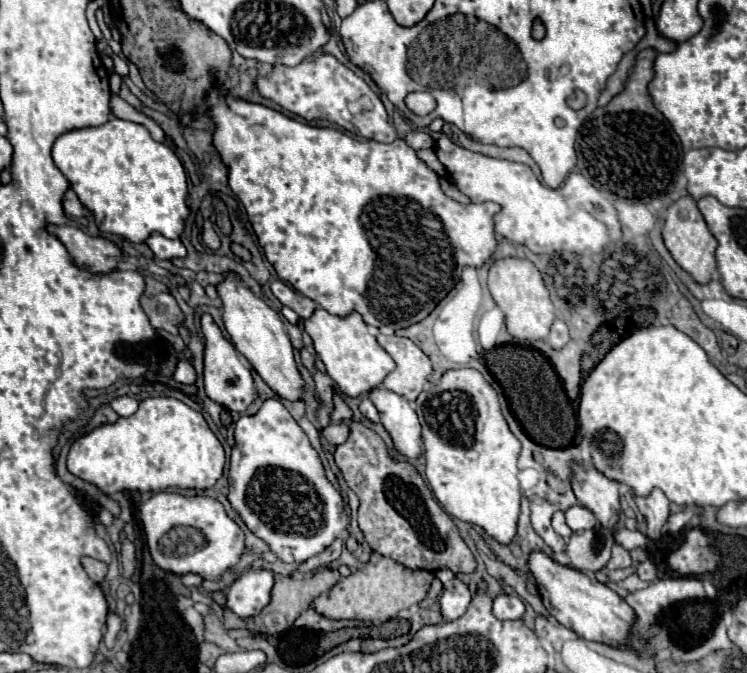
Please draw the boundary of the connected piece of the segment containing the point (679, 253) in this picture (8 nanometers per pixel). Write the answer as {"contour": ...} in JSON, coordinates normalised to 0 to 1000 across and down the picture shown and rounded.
{"contour":[[[924,291],[905,297],[892,312],[892,333],[886,339],[886,354],[889,354],[894,374],[905,386],[905,392],[913,401],[918,401],[934,422],[948,422],[953,416],[953,407],[959,404],[956,374],[959,374],[961,363],[959,363],[959,354],[950,348],[948,336],[942,333],[942,324],[940,324],[932,300]]]}

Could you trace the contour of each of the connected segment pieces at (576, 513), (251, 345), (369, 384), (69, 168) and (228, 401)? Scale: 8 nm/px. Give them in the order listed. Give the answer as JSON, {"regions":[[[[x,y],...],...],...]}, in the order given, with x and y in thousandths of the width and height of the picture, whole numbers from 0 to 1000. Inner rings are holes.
{"regions":[[[[771,749],[763,758],[758,758],[758,779],[763,782],[766,790],[790,788],[790,785],[798,782],[798,770],[795,770],[795,764],[790,758],[784,758],[782,752]]],[[[305,404],[289,425],[297,446],[297,478],[313,508],[316,520],[335,538],[335,544],[351,559],[351,565],[378,591],[399,594],[407,585],[407,568],[394,538],[394,517],[380,490],[375,467],[367,464],[351,443],[340,440],[335,428],[321,422],[316,404]]],[[[423,458],[423,464],[412,475],[407,475],[407,490],[415,496],[420,520],[434,538],[439,559],[447,565],[450,577],[466,591],[493,588],[530,544],[519,523],[514,523],[514,517],[509,517],[503,502],[495,496],[485,470],[477,464],[471,464],[463,473],[455,473],[439,467],[431,458]]],[[[153,172],[137,187],[86,196],[72,211],[70,235],[137,345],[163,351],[179,363],[195,360],[203,345],[228,357],[246,345],[254,318],[246,250],[236,229],[203,208],[193,187]]],[[[278,467],[270,470],[270,490],[273,490],[273,499],[276,499],[276,520],[273,520],[273,574],[276,574],[276,585],[303,609],[327,612],[332,606],[332,600],[337,600],[340,591],[343,591],[335,544],[329,544],[329,541],[321,544],[321,538],[316,535],[313,514],[297,499],[295,487],[286,481],[286,475]]]]}

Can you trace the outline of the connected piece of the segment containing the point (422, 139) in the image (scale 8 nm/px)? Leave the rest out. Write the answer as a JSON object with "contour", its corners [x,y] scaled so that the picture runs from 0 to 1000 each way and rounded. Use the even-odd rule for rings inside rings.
{"contour":[[[552,193],[544,199],[544,214],[554,223],[562,223],[562,220],[578,220],[581,217],[581,208],[576,205],[573,196],[565,196],[565,193]]]}

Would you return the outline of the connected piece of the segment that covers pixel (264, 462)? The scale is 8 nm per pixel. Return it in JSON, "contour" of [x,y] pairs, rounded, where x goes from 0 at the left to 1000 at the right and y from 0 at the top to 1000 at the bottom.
{"contour":[[[356,594],[340,618],[324,618],[316,627],[313,654],[305,743],[378,835],[388,838],[388,826],[394,835],[407,835],[436,817],[463,788],[466,764],[455,731],[436,713],[426,672],[372,594]]]}

